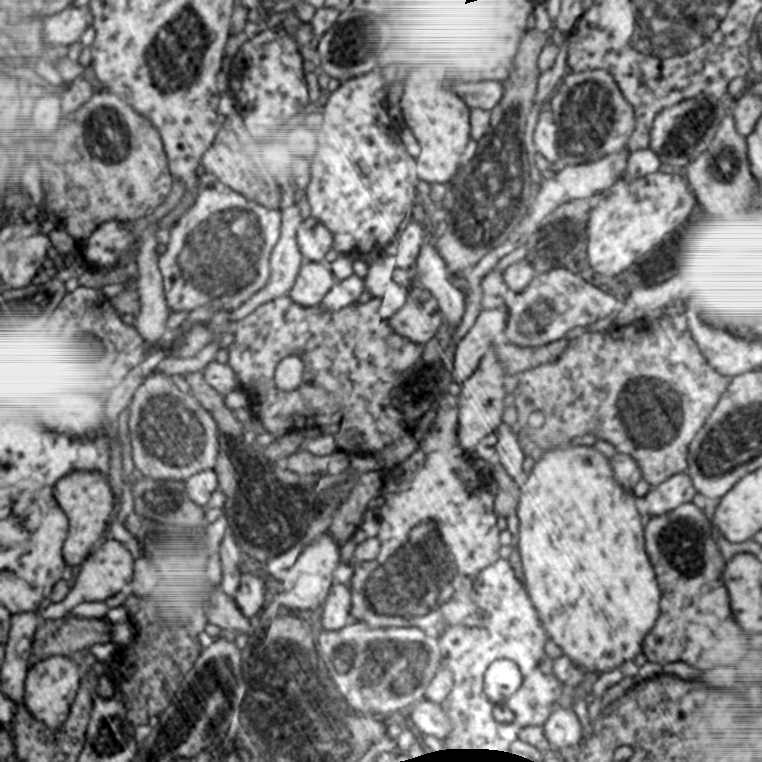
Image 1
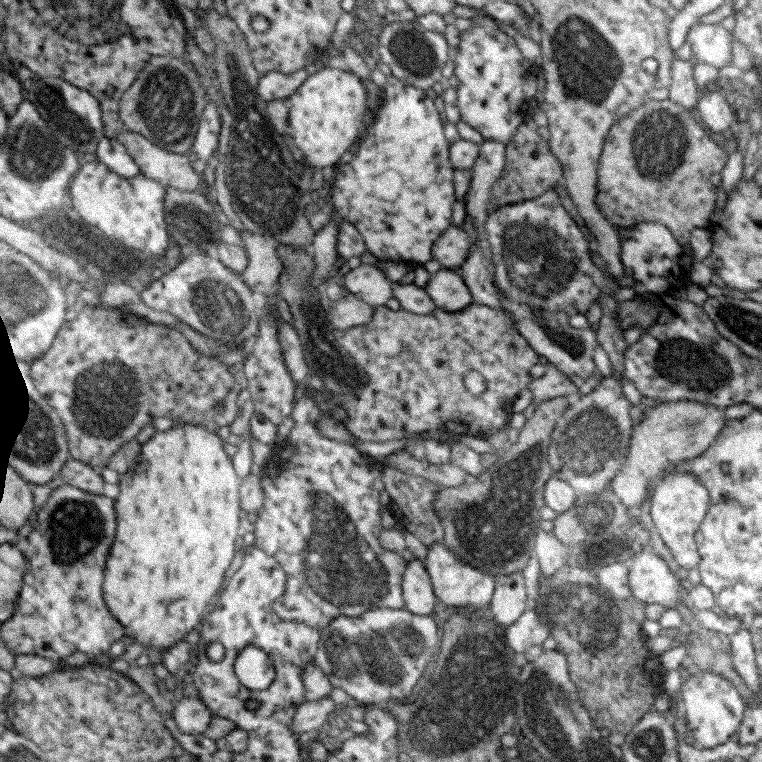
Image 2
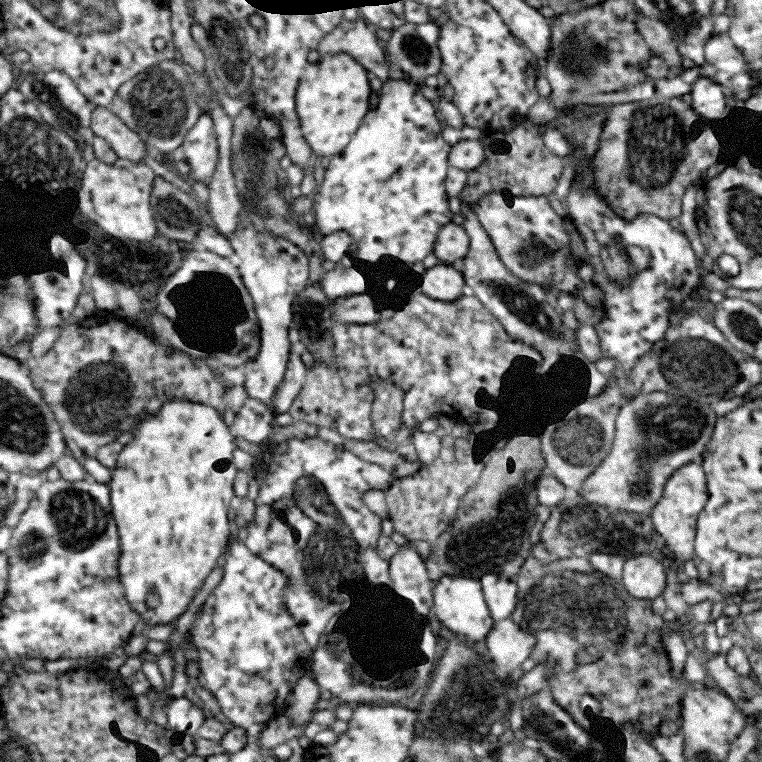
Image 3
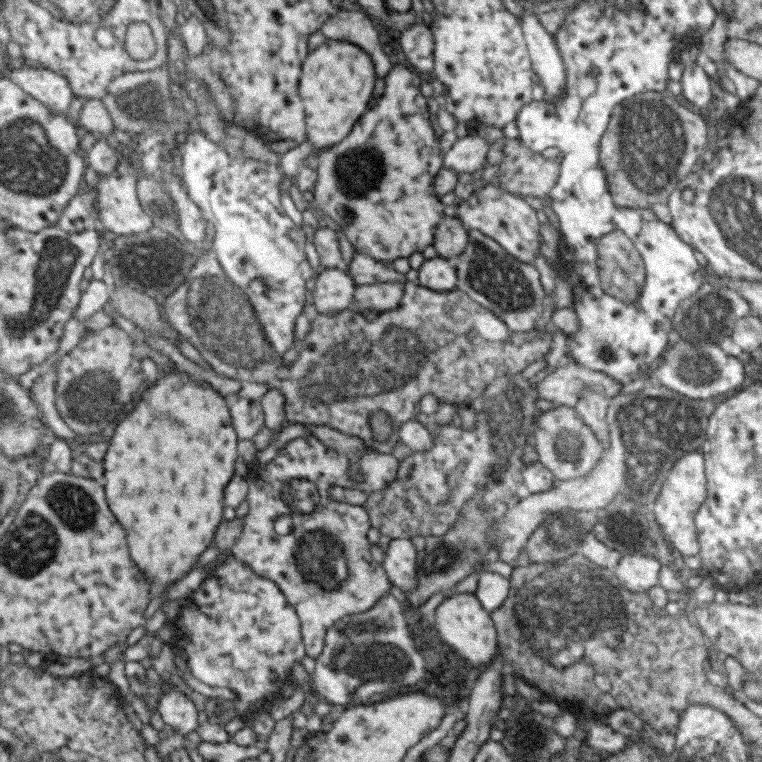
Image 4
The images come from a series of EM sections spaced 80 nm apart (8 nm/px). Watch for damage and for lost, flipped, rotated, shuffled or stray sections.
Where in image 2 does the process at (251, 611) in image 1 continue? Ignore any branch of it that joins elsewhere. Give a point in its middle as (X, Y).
(508, 599)

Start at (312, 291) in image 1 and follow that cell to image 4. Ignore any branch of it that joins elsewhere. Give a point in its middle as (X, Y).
(437, 273)

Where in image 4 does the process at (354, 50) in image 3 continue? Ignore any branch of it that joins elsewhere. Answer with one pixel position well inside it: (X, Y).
(347, 26)

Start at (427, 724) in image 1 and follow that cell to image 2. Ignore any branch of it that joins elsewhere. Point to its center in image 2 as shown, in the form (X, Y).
(310, 716)

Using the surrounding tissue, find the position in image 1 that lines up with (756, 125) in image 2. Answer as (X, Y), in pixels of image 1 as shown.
(9, 114)

